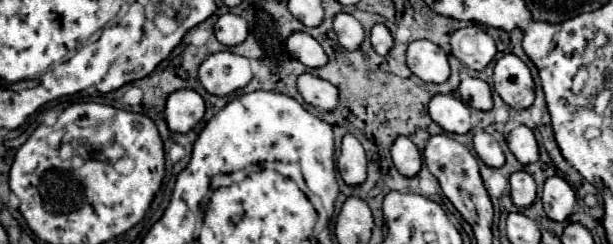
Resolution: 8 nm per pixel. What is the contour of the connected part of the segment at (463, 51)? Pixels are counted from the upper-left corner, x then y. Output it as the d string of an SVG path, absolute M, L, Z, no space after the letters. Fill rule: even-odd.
M477 25L461 27L451 35L453 55L473 71L483 71L495 57L495 41Z

